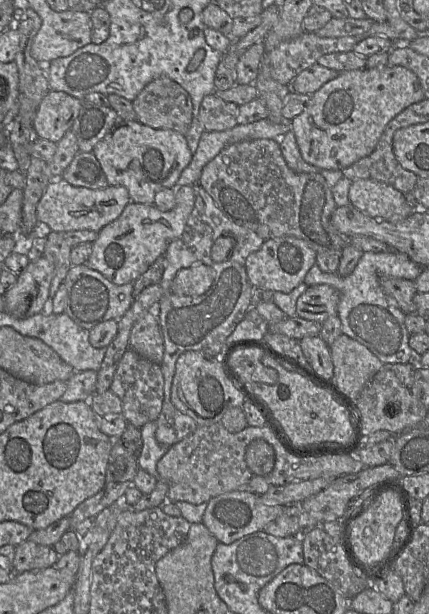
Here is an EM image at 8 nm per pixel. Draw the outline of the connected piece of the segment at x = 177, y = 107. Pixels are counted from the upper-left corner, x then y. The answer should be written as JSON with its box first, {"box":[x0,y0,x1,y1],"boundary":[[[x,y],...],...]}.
{"box":[132,75,193,135],"boundary":[[[164,75],[148,83],[132,105],[137,120],[155,129],[170,129],[185,135],[192,123],[193,104],[189,93]]]}

